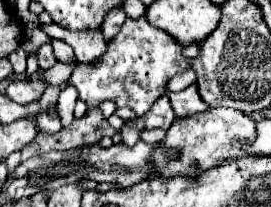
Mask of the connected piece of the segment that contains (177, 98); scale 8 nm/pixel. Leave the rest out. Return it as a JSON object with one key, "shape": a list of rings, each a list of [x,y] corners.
{"shape":[[[195,83],[189,85],[185,91],[169,93],[169,99],[177,117],[191,117],[193,113],[203,113],[205,109],[209,109],[205,103],[201,103]]]}

